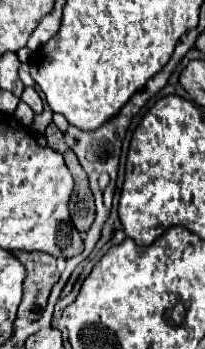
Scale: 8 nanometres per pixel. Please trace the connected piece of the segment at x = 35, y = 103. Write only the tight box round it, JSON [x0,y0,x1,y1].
[21,88,43,109]

